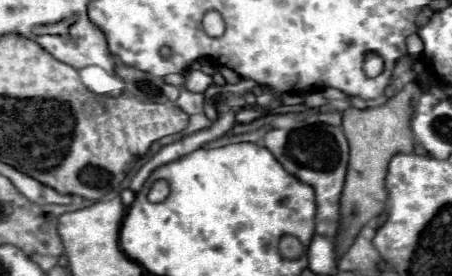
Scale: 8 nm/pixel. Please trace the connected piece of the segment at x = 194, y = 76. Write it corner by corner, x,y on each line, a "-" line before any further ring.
187,70
185,72
185,88
189,92
205,92
213,84
213,78
201,70

